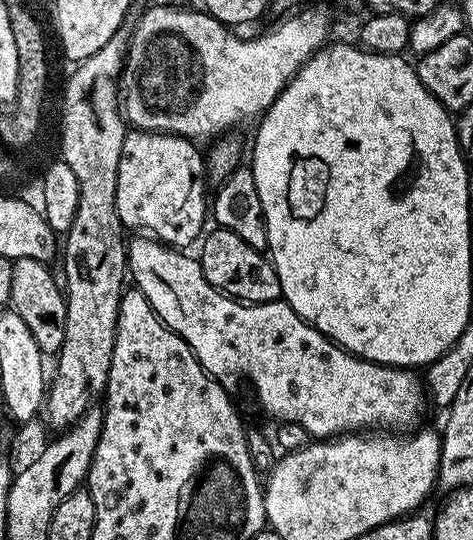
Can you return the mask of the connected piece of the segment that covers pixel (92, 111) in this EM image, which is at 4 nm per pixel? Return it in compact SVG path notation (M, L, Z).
M119 31L91 58L80 61L77 68L69 76L69 81L65 84L65 101L61 104L61 152L60 159L64 160L67 166L71 166L71 171L75 174L75 182L79 182L79 206L75 210L75 222L71 222L69 231L63 236L63 256L65 252L65 280L63 276L63 291L65 293L65 305L67 306L67 327L63 330L63 346L55 354L57 360L57 373L52 373L51 379L47 384L47 395L43 405L43 420L50 424L55 430L64 430L77 423L81 415L91 407L94 407L93 400L102 395L105 390L105 383L111 370L111 354L115 350L115 326L119 318L119 302L121 294L127 284L127 232L123 227L119 214L117 213L117 183L119 182L119 158L123 150L123 138L127 131L126 121L123 119L123 113L119 107L119 81L121 79L121 69L125 66L125 54L127 51L127 36L124 31Z

